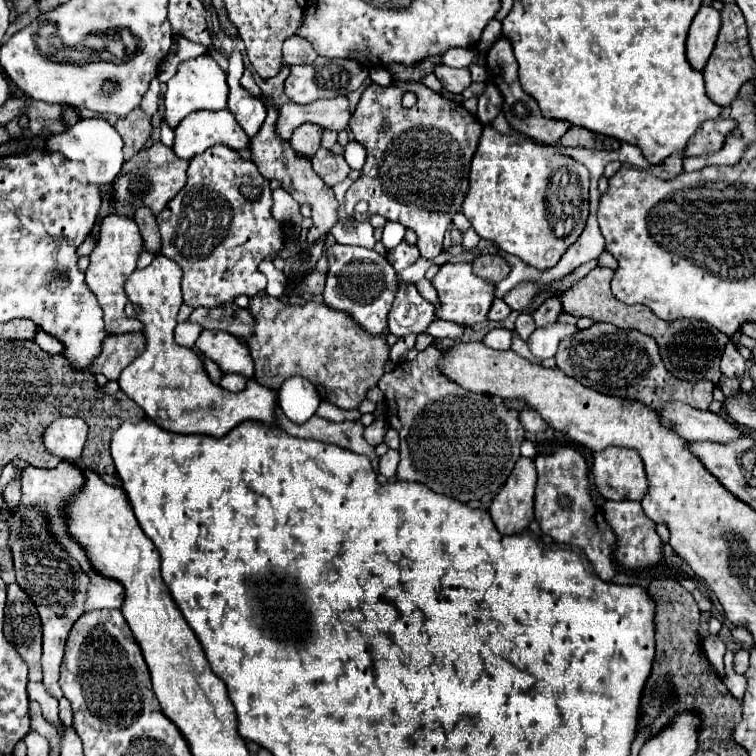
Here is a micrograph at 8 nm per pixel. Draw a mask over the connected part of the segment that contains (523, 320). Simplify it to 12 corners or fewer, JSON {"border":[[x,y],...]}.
{"border":[[519,314],[515,330],[527,340],[535,330],[531,314]]}

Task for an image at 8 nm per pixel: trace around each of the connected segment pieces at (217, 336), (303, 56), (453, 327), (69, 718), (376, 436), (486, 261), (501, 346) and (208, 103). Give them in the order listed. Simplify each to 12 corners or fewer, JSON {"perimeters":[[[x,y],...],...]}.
{"perimeters":[[[203,330],[195,348],[223,374],[253,378],[243,340],[223,330]],[[291,36],[283,44],[285,66],[313,64],[315,50]],[[435,318],[425,334],[459,340],[463,326]],[[65,697],[59,699],[59,718],[71,726],[73,711]],[[375,420],[365,428],[371,446],[383,442],[389,424]],[[487,254],[473,262],[473,272],[497,284],[511,272],[503,256]],[[495,328],[483,338],[493,350],[509,350],[511,332]],[[209,56],[165,84],[165,122],[227,108],[227,80]]]}

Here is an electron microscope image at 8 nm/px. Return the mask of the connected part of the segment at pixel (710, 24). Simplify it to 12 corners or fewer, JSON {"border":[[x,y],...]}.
{"border":[[703,6],[687,34],[687,62],[703,70],[721,28]]}

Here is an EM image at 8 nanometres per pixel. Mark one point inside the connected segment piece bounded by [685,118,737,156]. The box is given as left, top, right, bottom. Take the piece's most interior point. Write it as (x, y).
(711, 134)

